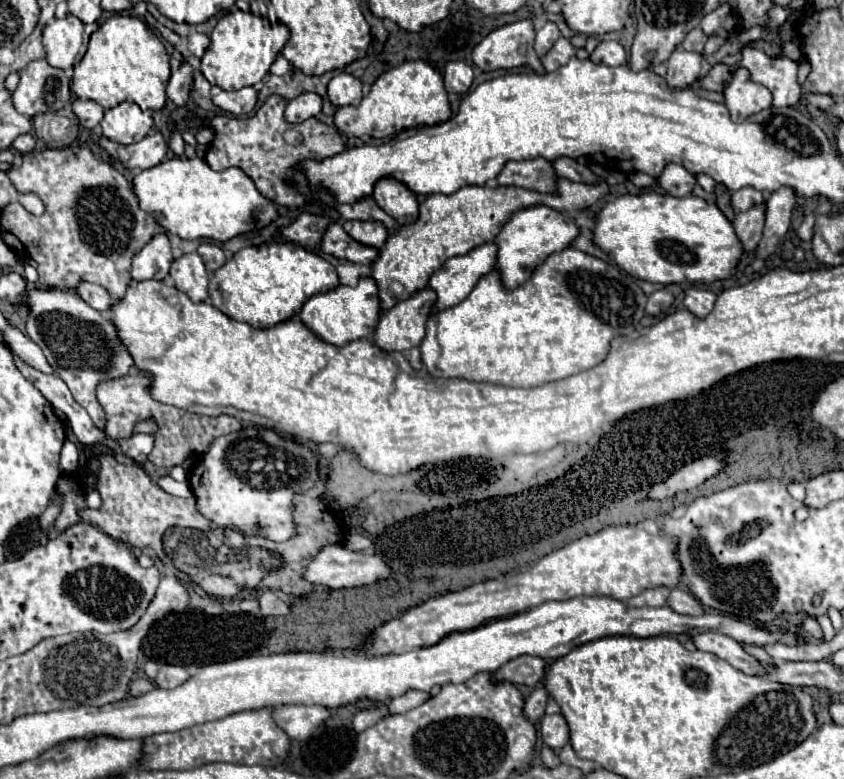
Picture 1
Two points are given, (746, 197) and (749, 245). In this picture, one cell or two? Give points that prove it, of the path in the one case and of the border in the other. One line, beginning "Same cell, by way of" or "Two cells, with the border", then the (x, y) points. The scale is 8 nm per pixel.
Two cells, with the border (736, 213), (752, 210), (753, 206), (764, 205)

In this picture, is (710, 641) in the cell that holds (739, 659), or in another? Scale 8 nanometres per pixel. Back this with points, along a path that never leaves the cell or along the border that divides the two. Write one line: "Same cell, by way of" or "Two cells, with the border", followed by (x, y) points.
Same cell, by way of (723, 651)

